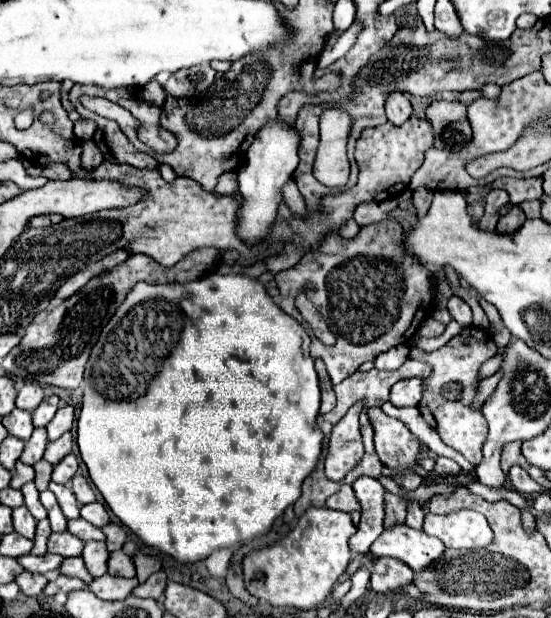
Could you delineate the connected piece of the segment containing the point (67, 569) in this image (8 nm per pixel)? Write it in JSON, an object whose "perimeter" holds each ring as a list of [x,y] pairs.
{"perimeter":[[[65,558],[63,564],[59,566],[59,574],[81,578],[85,584],[89,584],[89,582],[93,580],[93,576],[91,576],[91,574],[87,572],[87,568],[83,566],[83,560],[81,560],[81,558]]]}

